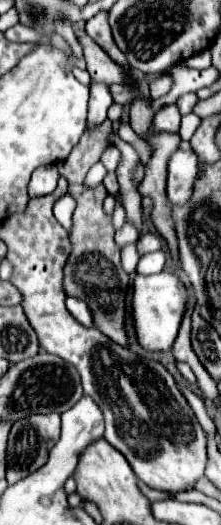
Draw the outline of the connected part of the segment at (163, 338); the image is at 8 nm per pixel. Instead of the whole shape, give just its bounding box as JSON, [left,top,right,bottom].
[131,271,187,351]

